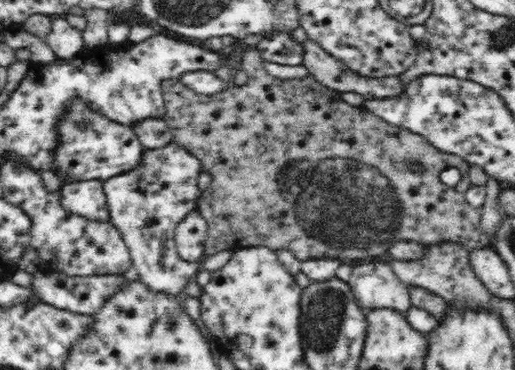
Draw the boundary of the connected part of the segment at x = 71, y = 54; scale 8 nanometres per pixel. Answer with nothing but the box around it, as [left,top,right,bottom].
[45,17,86,62]

